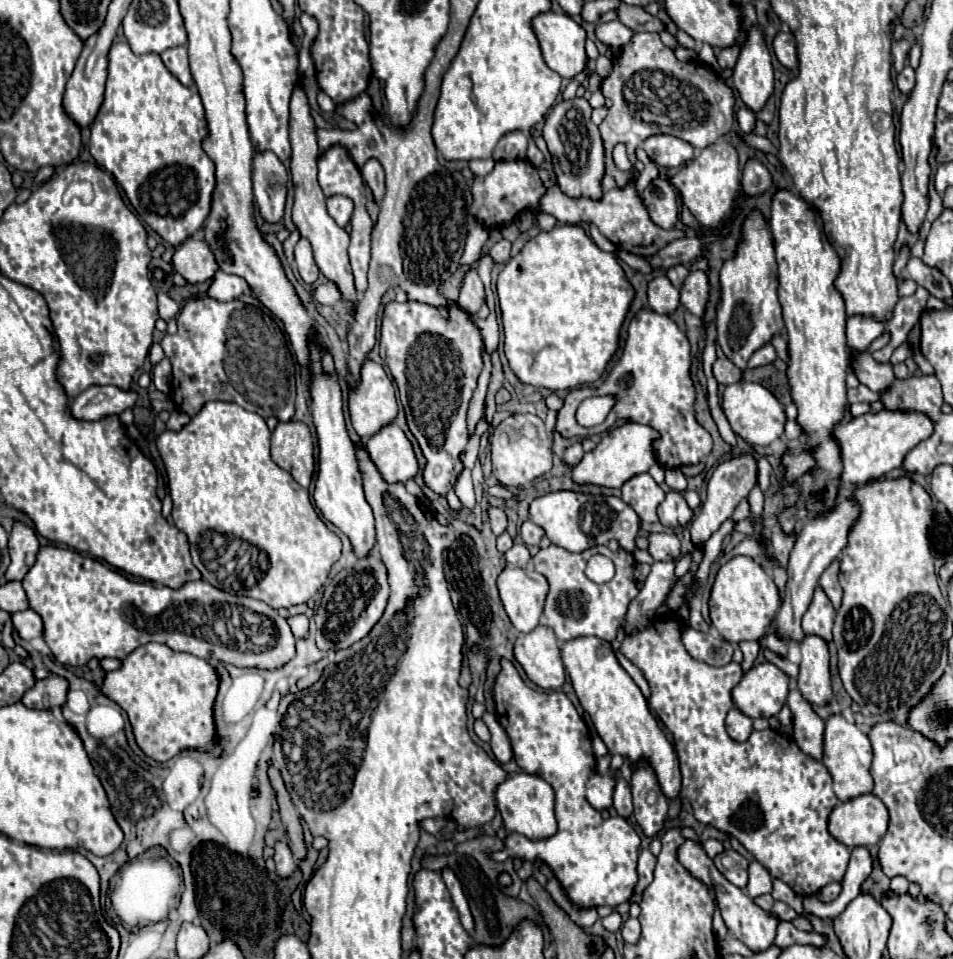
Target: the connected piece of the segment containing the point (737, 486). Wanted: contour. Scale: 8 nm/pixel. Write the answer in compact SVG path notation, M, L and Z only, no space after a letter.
M750 454L726 460L714 470L714 474L708 482L708 500L702 504L702 510L698 512L698 516L690 524L690 538L696 548L704 550L704 542L722 526L724 520L732 518L734 508L738 506L738 502L742 498L748 496L748 492L752 490L754 484L756 484L756 460Z

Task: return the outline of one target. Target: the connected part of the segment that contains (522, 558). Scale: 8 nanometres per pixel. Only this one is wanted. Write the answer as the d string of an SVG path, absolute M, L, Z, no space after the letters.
M514 544L514 546L504 554L504 558L506 558L506 562L508 562L510 566L520 566L520 568L524 568L524 566L528 564L528 560L530 560L530 552L528 552L528 548L526 548L524 544Z

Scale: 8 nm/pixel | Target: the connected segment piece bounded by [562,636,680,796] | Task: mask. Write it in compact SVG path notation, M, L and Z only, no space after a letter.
M578 636L562 642L562 662L570 674L572 686L582 708L592 718L598 736L608 746L610 754L622 754L630 758L632 766L640 756L648 756L660 788L666 796L678 796L680 792L680 770L678 758L664 732L658 728L654 716L648 710L648 702L640 688L634 684L630 674L620 666L610 642L596 636Z

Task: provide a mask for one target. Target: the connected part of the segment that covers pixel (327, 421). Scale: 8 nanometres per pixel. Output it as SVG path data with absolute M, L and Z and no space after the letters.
M310 346L310 360L312 360L312 370L314 378L310 384L310 394L308 394L308 404L314 414L314 426L318 432L318 478L316 478L316 488L314 488L314 502L316 508L322 512L322 516L332 522L338 530L342 530L354 548L356 558L366 558L376 544L376 530L374 530L374 516L372 508L364 498L362 490L362 476L358 470L358 462L354 456L354 446L348 436L346 424L344 424L344 414L342 414L342 396L340 396L340 386L336 382L336 374L324 374L320 368L320 348Z

